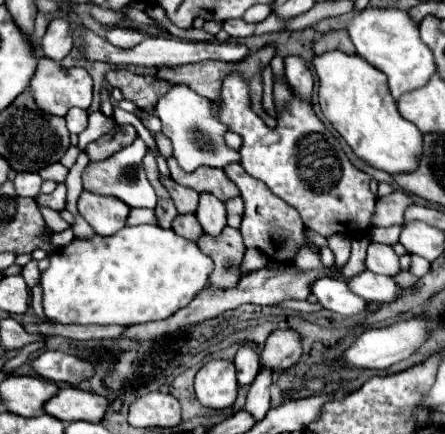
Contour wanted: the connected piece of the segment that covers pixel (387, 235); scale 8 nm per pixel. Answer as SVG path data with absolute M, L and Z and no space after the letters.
M390 225L390 227L372 227L370 229L370 239L384 243L384 245L396 245L400 239L402 225Z

